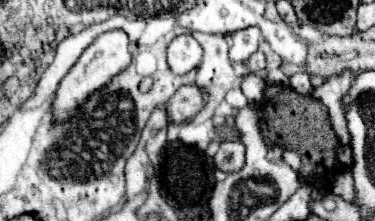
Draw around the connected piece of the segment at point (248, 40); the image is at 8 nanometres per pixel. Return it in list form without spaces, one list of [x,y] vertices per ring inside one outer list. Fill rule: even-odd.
[[[256,26],[232,32],[230,36],[230,60],[234,64],[248,60],[256,50],[260,42],[260,30]]]

